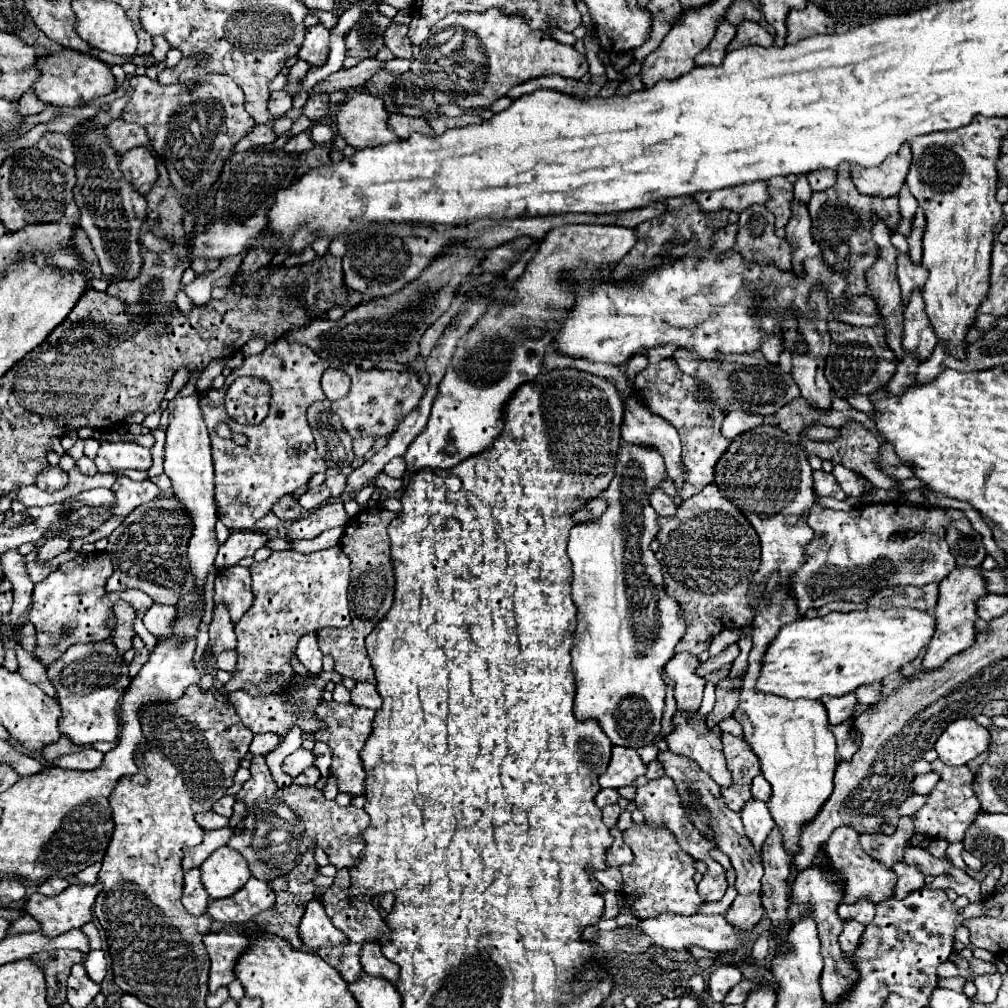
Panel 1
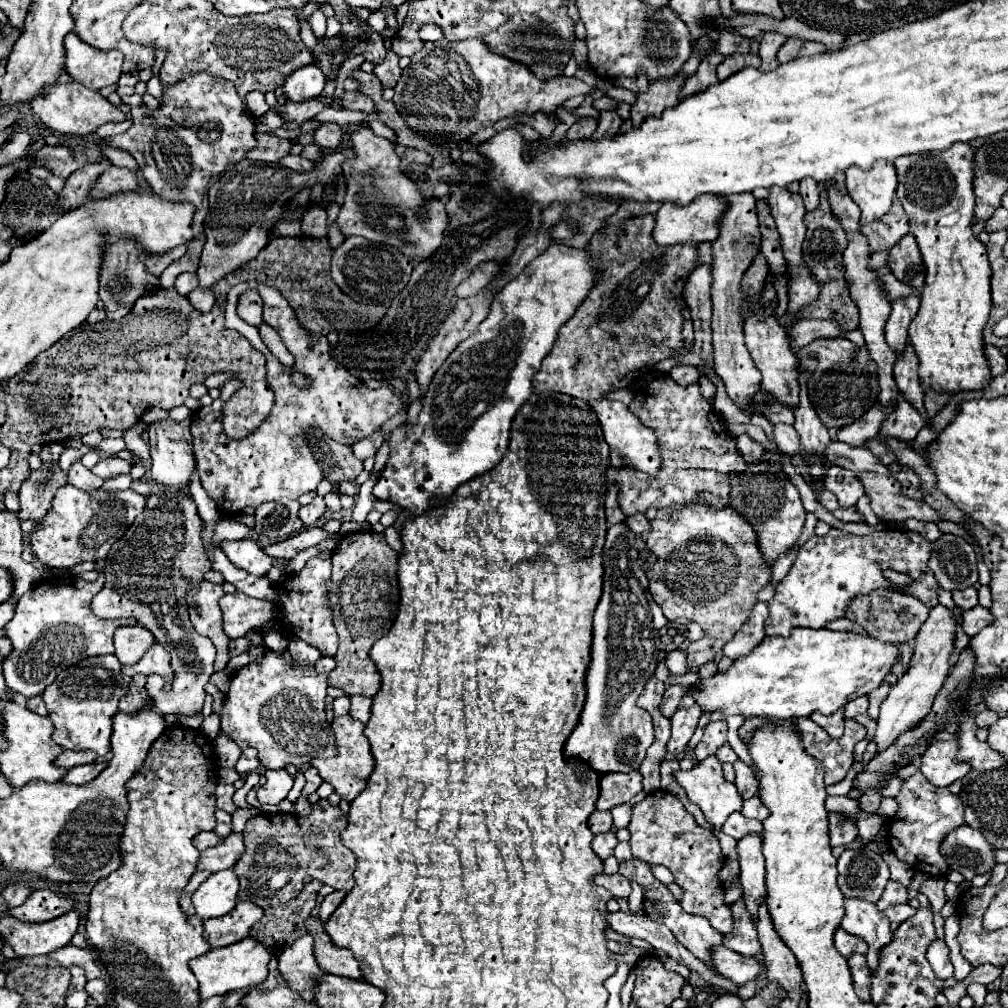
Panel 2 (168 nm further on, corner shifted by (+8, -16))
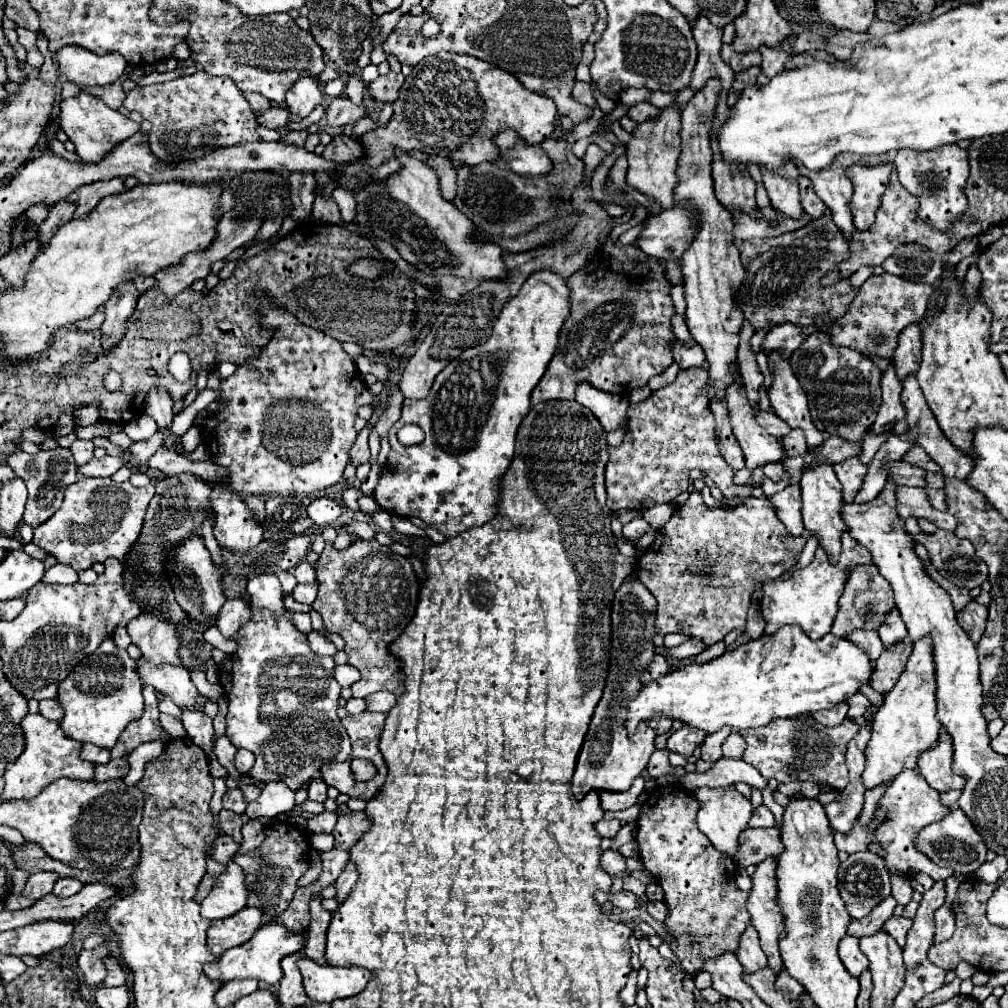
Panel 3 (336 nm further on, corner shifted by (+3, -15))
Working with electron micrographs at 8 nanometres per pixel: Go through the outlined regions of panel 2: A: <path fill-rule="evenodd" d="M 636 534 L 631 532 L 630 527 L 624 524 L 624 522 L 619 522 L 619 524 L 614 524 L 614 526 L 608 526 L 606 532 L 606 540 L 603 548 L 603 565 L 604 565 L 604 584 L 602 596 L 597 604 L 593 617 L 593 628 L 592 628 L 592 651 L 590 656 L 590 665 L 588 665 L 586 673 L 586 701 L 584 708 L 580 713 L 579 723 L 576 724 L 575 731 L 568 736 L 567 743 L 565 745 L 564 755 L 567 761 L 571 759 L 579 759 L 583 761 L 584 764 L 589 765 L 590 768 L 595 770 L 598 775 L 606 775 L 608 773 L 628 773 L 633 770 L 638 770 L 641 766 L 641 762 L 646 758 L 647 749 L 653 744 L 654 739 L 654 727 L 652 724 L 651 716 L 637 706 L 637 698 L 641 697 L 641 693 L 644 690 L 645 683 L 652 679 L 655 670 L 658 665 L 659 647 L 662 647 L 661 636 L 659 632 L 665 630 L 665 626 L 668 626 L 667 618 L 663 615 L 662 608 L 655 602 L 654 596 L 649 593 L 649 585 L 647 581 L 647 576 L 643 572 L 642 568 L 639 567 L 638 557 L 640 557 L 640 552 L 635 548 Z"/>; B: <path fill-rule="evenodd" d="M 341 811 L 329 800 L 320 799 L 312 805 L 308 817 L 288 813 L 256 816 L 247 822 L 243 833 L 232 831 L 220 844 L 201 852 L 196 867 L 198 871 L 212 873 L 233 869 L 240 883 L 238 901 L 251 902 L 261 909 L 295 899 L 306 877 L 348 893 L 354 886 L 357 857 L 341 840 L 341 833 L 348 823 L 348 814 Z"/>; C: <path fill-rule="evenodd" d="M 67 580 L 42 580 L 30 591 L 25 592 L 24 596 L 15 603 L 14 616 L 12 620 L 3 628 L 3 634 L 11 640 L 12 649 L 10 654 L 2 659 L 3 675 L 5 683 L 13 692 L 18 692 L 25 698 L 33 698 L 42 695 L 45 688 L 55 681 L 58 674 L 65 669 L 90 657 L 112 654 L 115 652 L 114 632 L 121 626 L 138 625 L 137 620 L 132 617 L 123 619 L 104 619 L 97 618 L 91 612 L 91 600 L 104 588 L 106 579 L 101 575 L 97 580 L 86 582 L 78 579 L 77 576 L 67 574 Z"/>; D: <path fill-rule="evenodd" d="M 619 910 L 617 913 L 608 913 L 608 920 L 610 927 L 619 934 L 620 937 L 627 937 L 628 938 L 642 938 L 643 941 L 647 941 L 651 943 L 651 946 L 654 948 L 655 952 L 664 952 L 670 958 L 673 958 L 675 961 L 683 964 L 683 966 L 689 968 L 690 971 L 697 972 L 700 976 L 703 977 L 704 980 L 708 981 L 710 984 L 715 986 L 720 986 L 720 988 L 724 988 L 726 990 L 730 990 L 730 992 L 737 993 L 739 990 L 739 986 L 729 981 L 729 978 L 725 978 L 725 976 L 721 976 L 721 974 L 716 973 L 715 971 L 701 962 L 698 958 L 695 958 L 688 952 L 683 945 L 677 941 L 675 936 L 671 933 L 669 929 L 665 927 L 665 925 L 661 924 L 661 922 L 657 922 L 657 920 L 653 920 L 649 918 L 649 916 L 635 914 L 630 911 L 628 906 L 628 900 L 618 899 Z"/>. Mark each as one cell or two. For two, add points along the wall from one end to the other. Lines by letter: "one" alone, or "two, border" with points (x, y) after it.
A: one
B: two, border (242, 833), (244, 851), (233, 864), (233, 868)
C: one
D: one

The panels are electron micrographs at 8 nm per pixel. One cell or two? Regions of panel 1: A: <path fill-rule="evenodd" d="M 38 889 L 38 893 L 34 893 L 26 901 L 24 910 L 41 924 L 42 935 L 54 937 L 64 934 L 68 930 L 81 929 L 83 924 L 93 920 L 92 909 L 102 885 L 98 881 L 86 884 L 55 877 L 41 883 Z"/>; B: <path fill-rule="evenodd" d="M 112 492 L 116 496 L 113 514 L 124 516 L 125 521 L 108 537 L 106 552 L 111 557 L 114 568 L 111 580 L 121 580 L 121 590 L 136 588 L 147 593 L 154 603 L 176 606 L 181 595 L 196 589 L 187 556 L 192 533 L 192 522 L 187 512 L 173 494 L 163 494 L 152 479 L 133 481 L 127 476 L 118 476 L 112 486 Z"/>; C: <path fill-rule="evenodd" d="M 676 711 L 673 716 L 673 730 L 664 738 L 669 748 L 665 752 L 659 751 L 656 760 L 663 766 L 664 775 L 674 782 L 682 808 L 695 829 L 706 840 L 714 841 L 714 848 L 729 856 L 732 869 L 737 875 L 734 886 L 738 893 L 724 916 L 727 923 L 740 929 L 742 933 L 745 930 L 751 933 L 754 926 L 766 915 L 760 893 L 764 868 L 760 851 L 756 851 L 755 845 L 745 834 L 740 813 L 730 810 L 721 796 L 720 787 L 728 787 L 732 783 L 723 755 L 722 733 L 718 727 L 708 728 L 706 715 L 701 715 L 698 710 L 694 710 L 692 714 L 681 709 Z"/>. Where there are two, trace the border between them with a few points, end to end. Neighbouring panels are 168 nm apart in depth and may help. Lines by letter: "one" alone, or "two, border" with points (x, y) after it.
A: two, border (71, 881), (63, 891), (56, 895), (48, 896), (37, 893)
B: two, border (163, 494), (137, 505), (125, 517)
C: two, border (668, 750), (670, 749), (675, 753), (691, 758), (720, 786)

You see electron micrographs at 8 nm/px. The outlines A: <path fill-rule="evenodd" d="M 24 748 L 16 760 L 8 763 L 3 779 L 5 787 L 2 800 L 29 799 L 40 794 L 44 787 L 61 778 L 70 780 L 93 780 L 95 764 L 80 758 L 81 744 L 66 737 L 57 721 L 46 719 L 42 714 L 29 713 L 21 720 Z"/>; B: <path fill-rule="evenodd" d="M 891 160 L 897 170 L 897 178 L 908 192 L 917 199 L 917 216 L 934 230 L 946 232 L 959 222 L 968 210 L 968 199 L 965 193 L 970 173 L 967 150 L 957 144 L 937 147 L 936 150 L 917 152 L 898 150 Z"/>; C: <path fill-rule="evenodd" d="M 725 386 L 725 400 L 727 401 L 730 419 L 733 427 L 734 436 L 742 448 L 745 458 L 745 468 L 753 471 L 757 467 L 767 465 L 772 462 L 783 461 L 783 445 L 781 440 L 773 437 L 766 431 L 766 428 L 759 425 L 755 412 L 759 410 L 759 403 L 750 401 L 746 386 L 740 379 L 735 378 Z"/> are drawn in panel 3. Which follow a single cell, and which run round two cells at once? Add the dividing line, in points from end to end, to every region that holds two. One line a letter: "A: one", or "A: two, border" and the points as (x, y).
A: one
B: one
C: one

